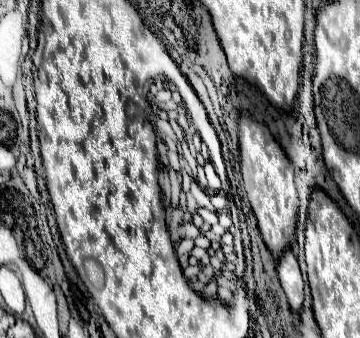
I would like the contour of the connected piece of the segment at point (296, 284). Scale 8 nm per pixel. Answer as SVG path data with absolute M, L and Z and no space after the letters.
M290 247L278 259L278 277L280 277L282 289L284 289L286 297L288 297L290 309L300 311L302 303L304 303L304 279L302 279L296 255L294 255L294 251Z

